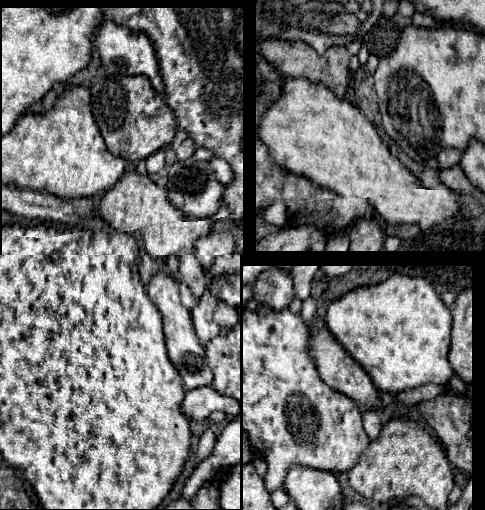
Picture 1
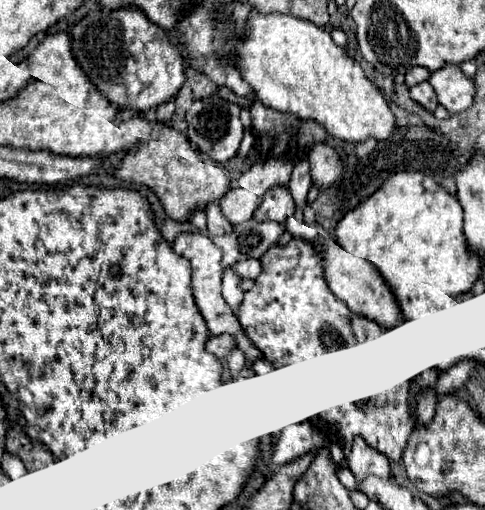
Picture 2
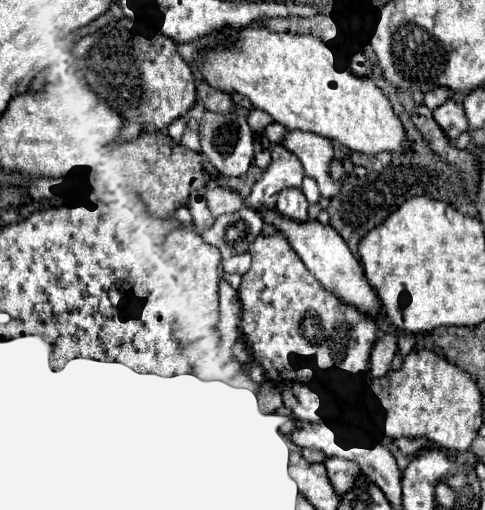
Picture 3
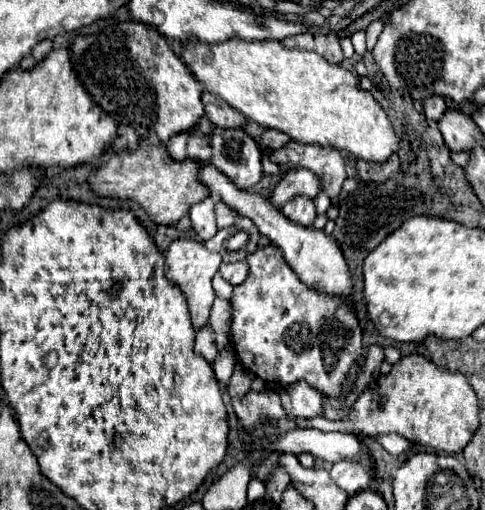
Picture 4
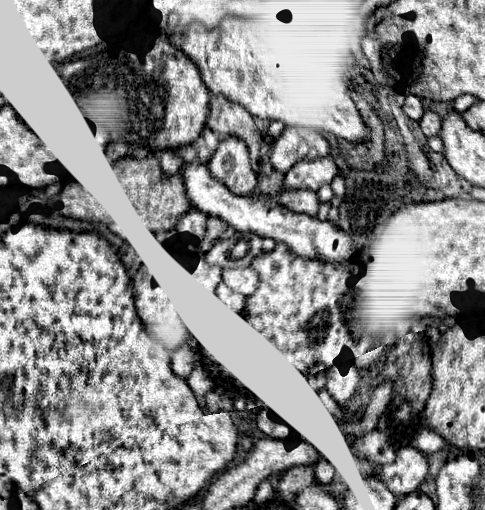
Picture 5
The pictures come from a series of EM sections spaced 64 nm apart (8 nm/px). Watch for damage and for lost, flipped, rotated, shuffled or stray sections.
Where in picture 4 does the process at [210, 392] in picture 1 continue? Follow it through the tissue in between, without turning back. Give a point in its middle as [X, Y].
[206, 340]

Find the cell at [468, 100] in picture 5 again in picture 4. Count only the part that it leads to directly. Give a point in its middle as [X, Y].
[484, 96]

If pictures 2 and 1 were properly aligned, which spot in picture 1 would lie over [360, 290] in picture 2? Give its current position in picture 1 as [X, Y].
[326, 358]

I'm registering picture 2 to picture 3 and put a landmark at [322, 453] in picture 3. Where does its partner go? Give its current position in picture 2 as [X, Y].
[364, 501]

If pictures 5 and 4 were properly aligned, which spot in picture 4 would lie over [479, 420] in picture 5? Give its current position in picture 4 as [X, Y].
[437, 426]

